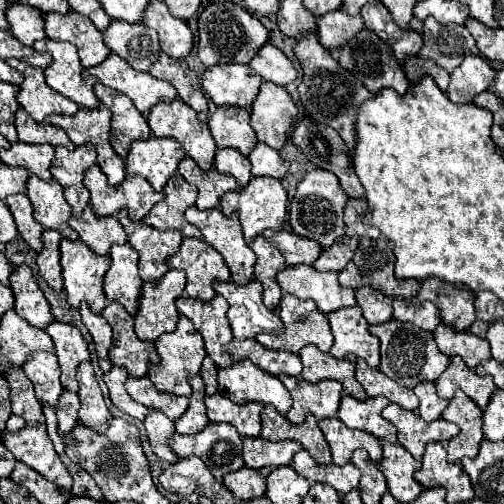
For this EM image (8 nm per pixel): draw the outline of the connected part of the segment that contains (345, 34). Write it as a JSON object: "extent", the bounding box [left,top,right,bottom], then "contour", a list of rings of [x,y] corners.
{"extent":[317,9,363,49],"contour":[[[337,9],[333,13],[325,13],[317,17],[317,39],[325,49],[341,47],[355,35],[359,29],[363,29],[361,15],[347,15],[343,9]]]}

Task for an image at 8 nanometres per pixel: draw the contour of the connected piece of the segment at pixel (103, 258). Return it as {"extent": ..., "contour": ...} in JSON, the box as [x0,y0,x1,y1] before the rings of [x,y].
{"extent":[61,239,109,313],"contour":[[[61,239],[61,269],[63,285],[71,307],[79,307],[83,301],[91,311],[101,313],[107,305],[103,295],[103,275],[109,267],[109,255],[93,253],[83,241]]]}

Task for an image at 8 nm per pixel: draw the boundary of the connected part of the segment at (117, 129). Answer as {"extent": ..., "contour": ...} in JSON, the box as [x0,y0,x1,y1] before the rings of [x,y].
{"extent":[93,83,151,159],"contour":[[[95,83],[93,91],[95,91],[95,97],[113,113],[109,141],[113,151],[125,159],[125,153],[129,151],[129,145],[135,139],[151,137],[147,119],[143,117],[143,113],[137,111],[135,105],[131,105],[131,101],[123,93],[115,93],[103,83]]]}

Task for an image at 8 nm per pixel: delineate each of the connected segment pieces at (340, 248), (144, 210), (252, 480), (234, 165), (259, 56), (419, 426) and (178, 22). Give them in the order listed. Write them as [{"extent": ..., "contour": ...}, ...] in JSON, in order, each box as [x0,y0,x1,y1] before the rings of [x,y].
[{"extent":[313,235,357,273],"contour":[[[343,235],[331,247],[321,251],[321,255],[313,263],[313,267],[319,269],[319,271],[335,271],[335,273],[339,273],[353,259],[355,249],[357,249],[357,237]]]},{"extent":[121,175,163,221],"contour":[[[127,175],[121,187],[123,187],[123,207],[135,221],[141,221],[151,211],[151,207],[163,199],[163,193],[157,193],[151,187],[151,183],[139,175]]]},{"extent":[223,467,271,499],"contour":[[[241,467],[229,475],[223,477],[225,487],[237,497],[237,499],[255,499],[265,495],[265,479],[271,473],[271,469],[249,469]]]},{"extent":[215,149,251,185],"contour":[[[217,149],[215,153],[215,169],[219,173],[229,173],[237,179],[239,185],[247,185],[251,179],[247,157],[237,149]]]},{"extent":[249,43,297,85],"contour":[[[265,43],[263,47],[259,47],[249,65],[265,81],[273,81],[277,85],[287,85],[297,77],[297,69],[293,67],[293,63],[273,43]]]},{"extent":[383,403,459,459],"contour":[[[393,403],[387,409],[383,409],[383,417],[397,427],[399,445],[403,445],[415,459],[423,457],[425,445],[429,441],[447,443],[459,433],[459,427],[455,423],[449,423],[445,419],[423,421],[415,411],[407,411]]]},{"extent":[143,1,193,59],"contour":[[[153,1],[143,13],[143,23],[157,31],[161,51],[173,59],[185,59],[193,47],[193,33],[183,19],[169,13],[165,1]]]}]

